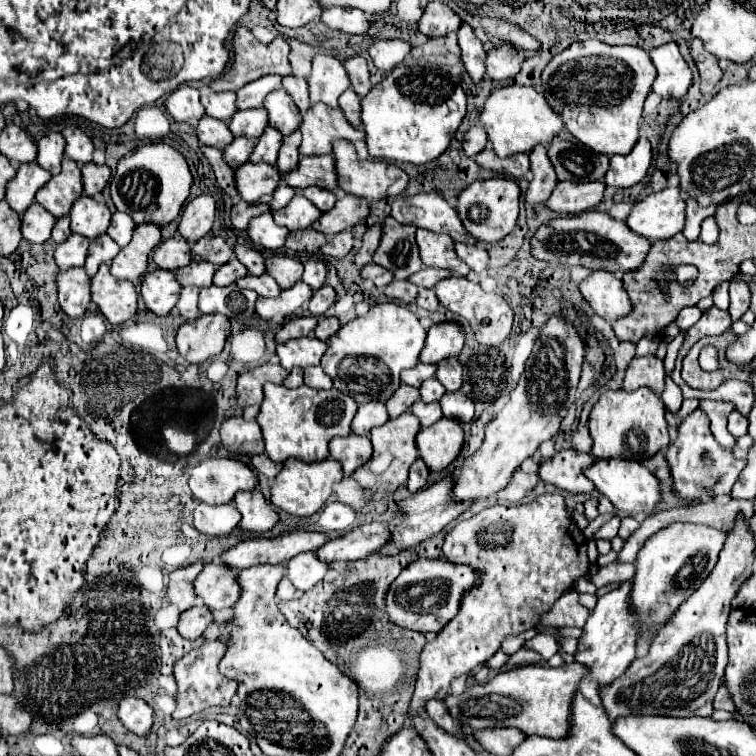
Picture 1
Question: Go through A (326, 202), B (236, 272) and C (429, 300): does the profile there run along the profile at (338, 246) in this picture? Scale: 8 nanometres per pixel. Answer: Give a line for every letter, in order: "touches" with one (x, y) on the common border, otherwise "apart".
A: apart
B: apart
C: apart

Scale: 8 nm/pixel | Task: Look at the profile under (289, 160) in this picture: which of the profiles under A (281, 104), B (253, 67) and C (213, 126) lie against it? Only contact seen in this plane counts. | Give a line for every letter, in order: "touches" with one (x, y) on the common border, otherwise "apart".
A: touches (292, 133)
B: apart
C: apart

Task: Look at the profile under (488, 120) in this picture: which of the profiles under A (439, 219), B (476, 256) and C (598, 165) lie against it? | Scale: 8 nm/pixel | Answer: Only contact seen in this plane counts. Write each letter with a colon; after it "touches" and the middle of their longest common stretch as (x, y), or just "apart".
A: apart
B: apart
C: touches (555, 137)

